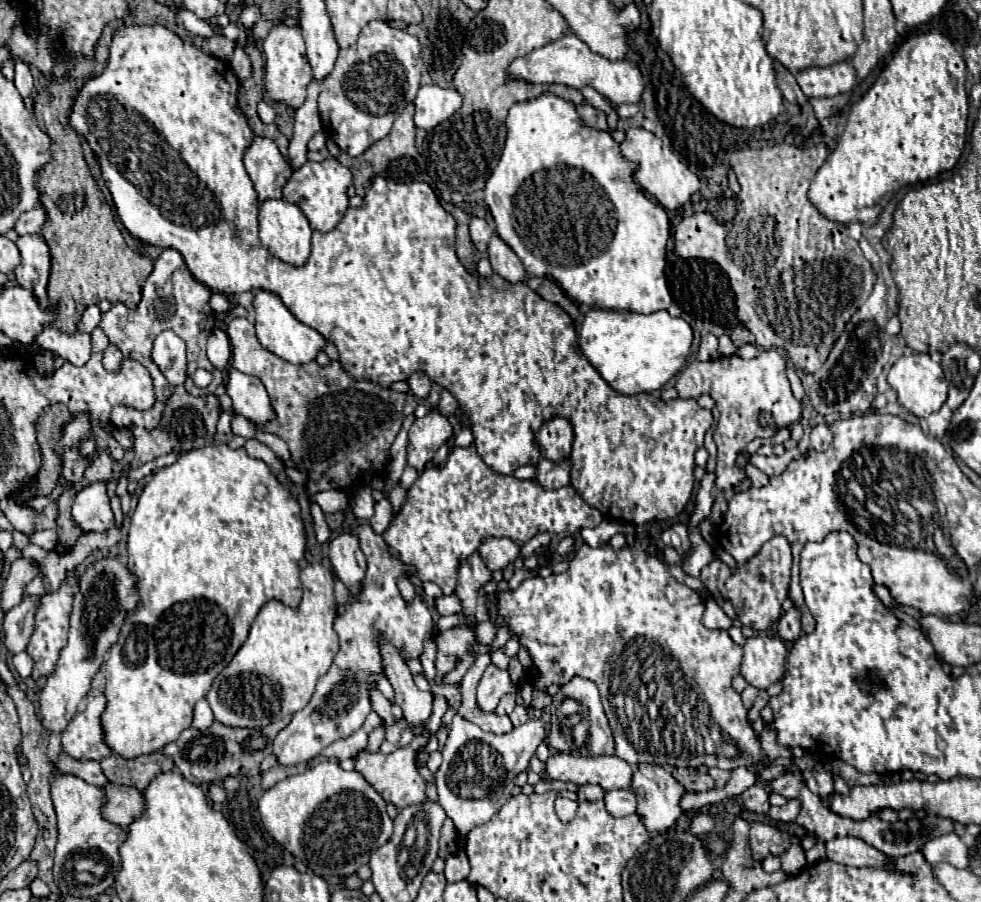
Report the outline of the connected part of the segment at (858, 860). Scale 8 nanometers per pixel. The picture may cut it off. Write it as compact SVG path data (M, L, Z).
M835 837L825 843L825 851L827 859L849 867L877 867L887 859L887 855L855 837Z

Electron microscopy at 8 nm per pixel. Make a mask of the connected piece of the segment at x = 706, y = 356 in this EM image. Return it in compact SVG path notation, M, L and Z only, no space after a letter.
M709 333L709 335L705 335L701 339L697 359L699 361L711 361L711 359L717 359L717 357L719 357L719 353L717 353L717 337Z

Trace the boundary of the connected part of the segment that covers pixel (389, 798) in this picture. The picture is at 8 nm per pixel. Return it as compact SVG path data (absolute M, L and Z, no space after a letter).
M427 733L417 735L417 737L413 737L409 747L397 749L391 755L383 755L381 751L371 753L367 749L361 749L353 759L355 769L381 793L381 797L387 803L393 803L397 809L405 809L409 805L419 805L421 801L427 799L427 795L425 795L425 781L421 779L417 765L415 765L415 755L417 755L417 749L425 745L425 741L427 741Z

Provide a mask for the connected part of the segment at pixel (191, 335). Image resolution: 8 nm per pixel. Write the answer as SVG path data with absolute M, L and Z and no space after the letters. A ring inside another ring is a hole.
M165 249L159 259L155 261L155 267L151 271L151 275L147 277L145 285L143 285L143 295L141 295L141 301L135 309L127 309L123 303L115 303L107 313L101 315L101 329L103 333L109 337L109 343L115 345L123 357L129 357L129 359L135 359L139 361L141 365L145 365L153 377L153 385L155 385L155 395L157 395L157 401L153 405L153 409L149 411L133 411L125 405L117 405L111 409L111 423L115 427L149 427L155 429L161 421L161 413L167 405L167 399L171 397L173 389L171 385L167 383L167 379L163 377L163 373L159 371L159 367L153 363L151 359L151 349L153 349L153 341L155 337L161 333L161 331L175 331L186 344L187 355L187 381L185 381L185 389L189 395L209 395L213 393L221 383L223 383L223 373L217 371L207 355L205 355L205 345L207 345L207 337L209 337L209 331L205 327L213 327L213 315L211 315L211 309L207 305L211 297L211 291L207 285L199 283L187 269L183 257L175 251L175 249ZM197 369L207 369L211 371L213 375L213 381L209 387L201 389L193 383L193 373ZM147 413L149 413L149 423L147 423Z

